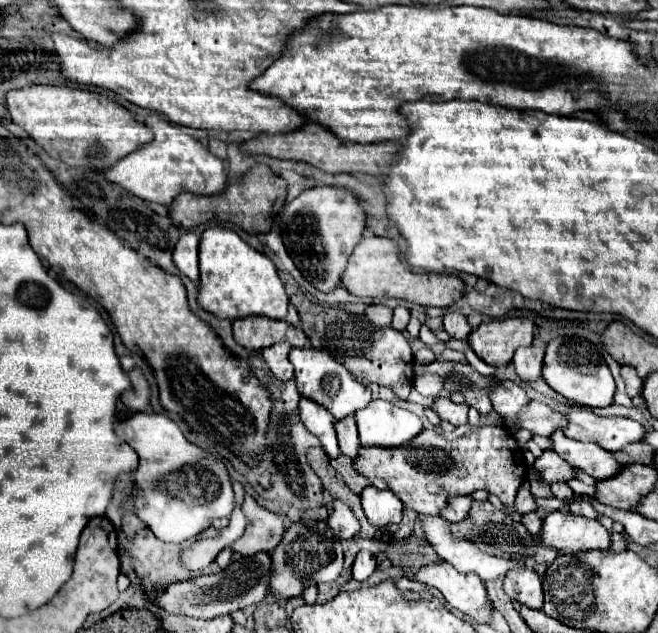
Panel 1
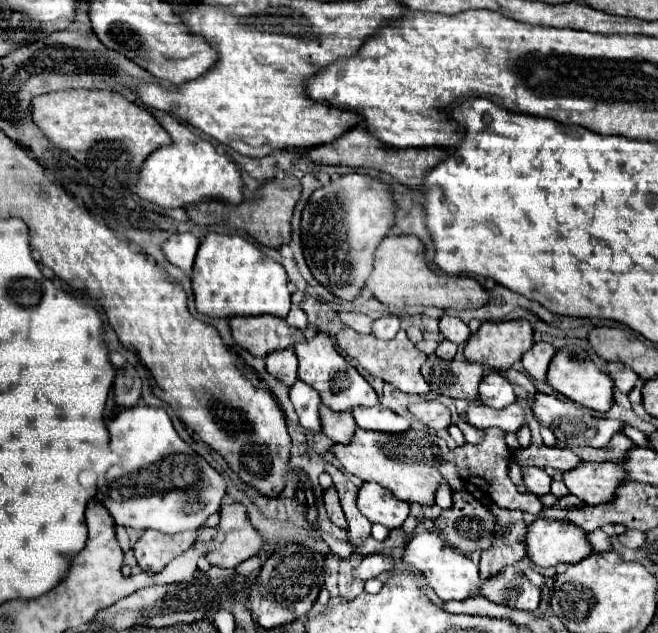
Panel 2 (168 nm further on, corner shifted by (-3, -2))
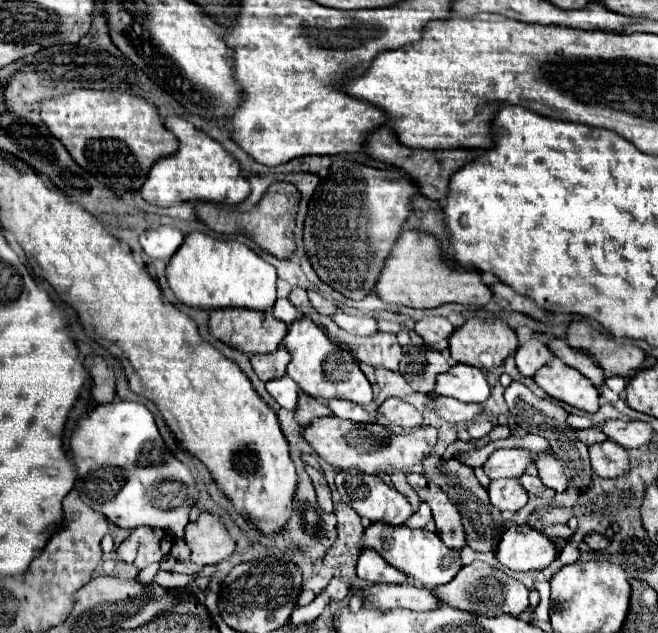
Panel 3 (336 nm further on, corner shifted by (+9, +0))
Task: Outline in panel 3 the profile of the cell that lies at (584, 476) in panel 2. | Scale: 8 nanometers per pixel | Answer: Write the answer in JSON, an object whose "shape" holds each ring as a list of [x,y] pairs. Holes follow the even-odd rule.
{"shape":[[[536,453],[536,469],[540,481],[554,489],[554,491],[566,491],[568,487],[568,477],[564,475],[564,467],[552,453]]]}

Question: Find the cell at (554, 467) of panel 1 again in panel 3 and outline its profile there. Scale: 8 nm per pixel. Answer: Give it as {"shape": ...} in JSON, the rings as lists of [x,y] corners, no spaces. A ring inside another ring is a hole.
{"shape":[[[498,479],[498,481],[490,481],[488,495],[490,495],[490,491],[492,491],[490,503],[494,507],[498,507],[500,511],[518,511],[528,501],[528,493],[518,483],[518,479]]]}

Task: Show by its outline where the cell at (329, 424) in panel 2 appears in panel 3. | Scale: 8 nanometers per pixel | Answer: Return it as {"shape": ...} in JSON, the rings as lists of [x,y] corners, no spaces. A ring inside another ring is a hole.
{"shape":[[[300,393],[298,405],[296,405],[296,409],[294,409],[294,417],[296,417],[296,421],[298,421],[302,427],[310,425],[312,419],[316,419],[316,417],[326,417],[326,415],[332,415],[332,411],[328,409],[328,405],[326,405],[324,401],[314,399],[314,397],[308,397],[306,393]]]}

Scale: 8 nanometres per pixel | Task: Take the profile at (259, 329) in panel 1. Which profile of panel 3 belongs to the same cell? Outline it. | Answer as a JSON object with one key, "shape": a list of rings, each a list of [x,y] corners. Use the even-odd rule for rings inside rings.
{"shape":[[[216,309],[210,313],[210,323],[208,323],[210,335],[220,339],[222,343],[230,345],[232,349],[238,349],[246,355],[256,355],[256,353],[272,353],[280,347],[288,327],[272,317],[270,311],[252,311],[252,309]]]}

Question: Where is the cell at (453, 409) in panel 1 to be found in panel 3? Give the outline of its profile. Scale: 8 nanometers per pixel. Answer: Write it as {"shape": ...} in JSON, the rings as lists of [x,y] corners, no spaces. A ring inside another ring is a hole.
{"shape":[[[396,397],[386,399],[376,411],[378,411],[380,415],[384,415],[390,423],[400,425],[400,427],[404,427],[404,429],[422,425],[422,413],[416,411],[412,405],[404,403],[402,399],[396,399]]]}

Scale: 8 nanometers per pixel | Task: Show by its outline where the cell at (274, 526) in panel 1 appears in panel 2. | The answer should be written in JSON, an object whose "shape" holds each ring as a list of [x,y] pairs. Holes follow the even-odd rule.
{"shape":[[[224,503],[220,509],[220,529],[216,533],[216,547],[208,553],[208,561],[216,567],[236,567],[254,557],[264,547],[264,539],[250,523],[246,505]]]}

